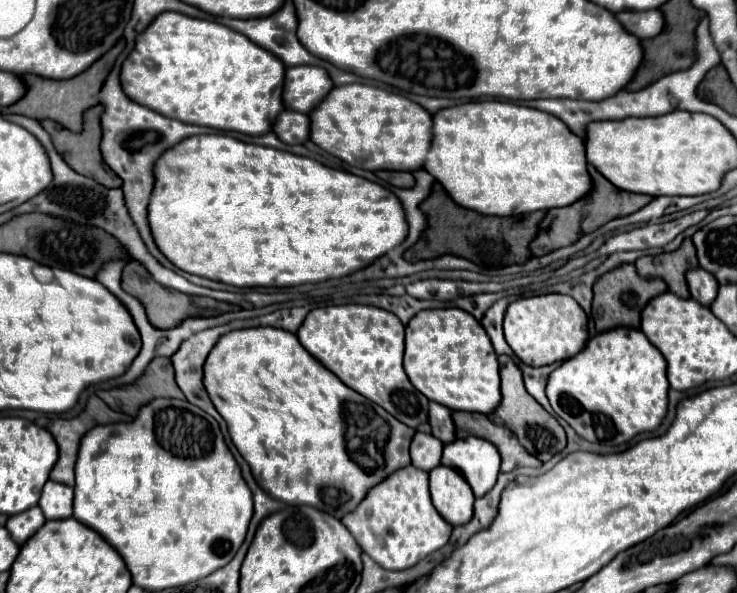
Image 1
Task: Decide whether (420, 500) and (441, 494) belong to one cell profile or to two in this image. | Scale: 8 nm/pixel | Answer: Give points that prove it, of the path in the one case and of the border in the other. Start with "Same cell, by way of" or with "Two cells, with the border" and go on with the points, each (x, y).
Two cells, with the border (429, 472), (429, 490), (433, 506), (445, 519), (445, 522), (448, 522), (453, 528)

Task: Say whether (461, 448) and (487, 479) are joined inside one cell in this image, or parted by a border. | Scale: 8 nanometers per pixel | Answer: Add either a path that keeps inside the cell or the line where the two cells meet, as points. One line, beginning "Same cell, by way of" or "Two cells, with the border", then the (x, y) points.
Same cell, by way of (472, 464), (486, 466)

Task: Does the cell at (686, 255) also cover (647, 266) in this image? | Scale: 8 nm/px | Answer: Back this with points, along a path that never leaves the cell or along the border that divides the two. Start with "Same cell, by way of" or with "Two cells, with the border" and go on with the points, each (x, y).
Same cell, by way of (669, 265)

